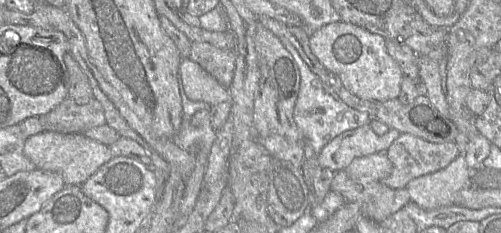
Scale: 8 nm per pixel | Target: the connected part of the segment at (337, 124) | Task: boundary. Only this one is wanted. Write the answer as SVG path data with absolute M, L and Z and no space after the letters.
M280 39L296 61L301 76L300 89L294 107L294 120L302 138L310 142L316 155L327 143L341 133L370 123L370 116L366 112L346 104L331 87L309 68L298 50L287 39Z

